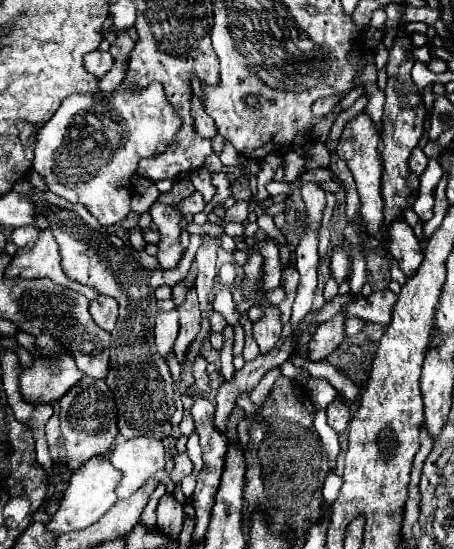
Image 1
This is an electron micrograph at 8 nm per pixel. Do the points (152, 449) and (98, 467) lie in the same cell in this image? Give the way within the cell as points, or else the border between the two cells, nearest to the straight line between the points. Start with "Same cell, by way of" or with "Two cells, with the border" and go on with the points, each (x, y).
Two cells, with the border (108, 457), (109, 462), (117, 470), (119, 470), (119, 472), (122, 472), (121, 481), (119, 482), (119, 485), (116, 487), (118, 499)

